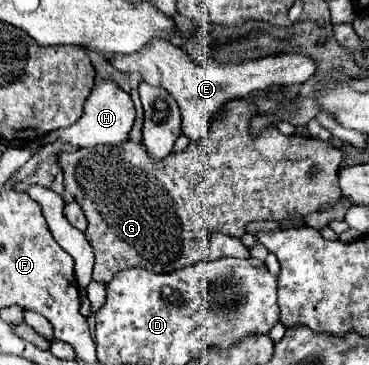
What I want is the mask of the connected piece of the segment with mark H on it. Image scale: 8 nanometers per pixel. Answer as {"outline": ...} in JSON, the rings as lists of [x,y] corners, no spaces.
{"outline":[[[111,81],[95,83],[91,95],[85,101],[83,115],[77,121],[77,125],[71,125],[71,129],[57,129],[55,133],[47,133],[41,143],[55,143],[55,141],[67,141],[75,147],[97,147],[97,145],[121,145],[129,141],[129,133],[135,125],[135,109],[131,97],[121,91]]]}

